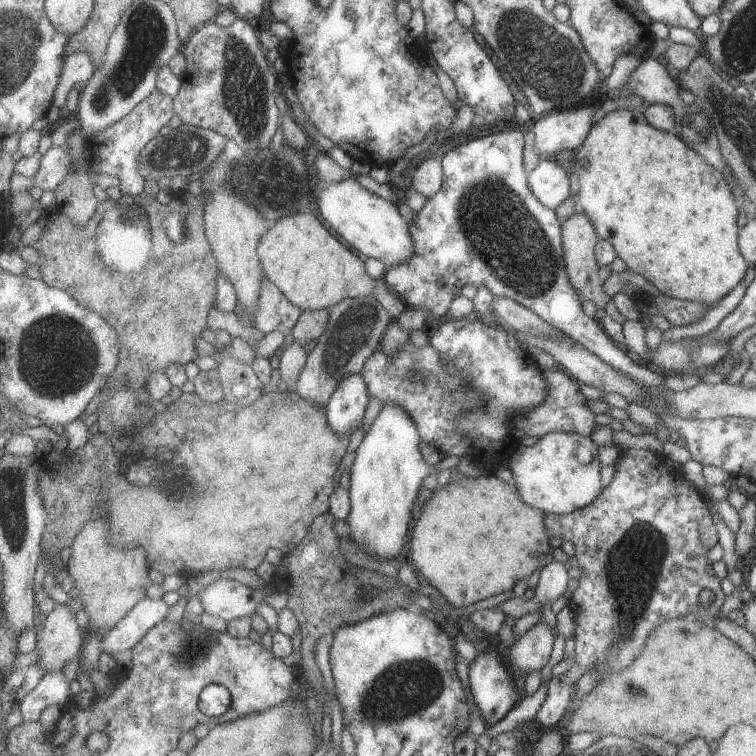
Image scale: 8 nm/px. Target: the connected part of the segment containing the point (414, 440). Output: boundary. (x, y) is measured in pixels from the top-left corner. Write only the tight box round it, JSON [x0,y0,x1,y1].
[348,404,435,561]

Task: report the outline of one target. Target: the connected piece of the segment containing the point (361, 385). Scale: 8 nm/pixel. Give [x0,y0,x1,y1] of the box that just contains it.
[328,374,371,436]

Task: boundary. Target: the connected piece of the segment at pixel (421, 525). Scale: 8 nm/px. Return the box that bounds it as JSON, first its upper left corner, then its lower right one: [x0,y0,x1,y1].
[409,472,555,611]

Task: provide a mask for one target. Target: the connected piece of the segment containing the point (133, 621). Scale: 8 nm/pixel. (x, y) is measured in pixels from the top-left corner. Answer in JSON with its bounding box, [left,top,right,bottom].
[102,600,172,656]

